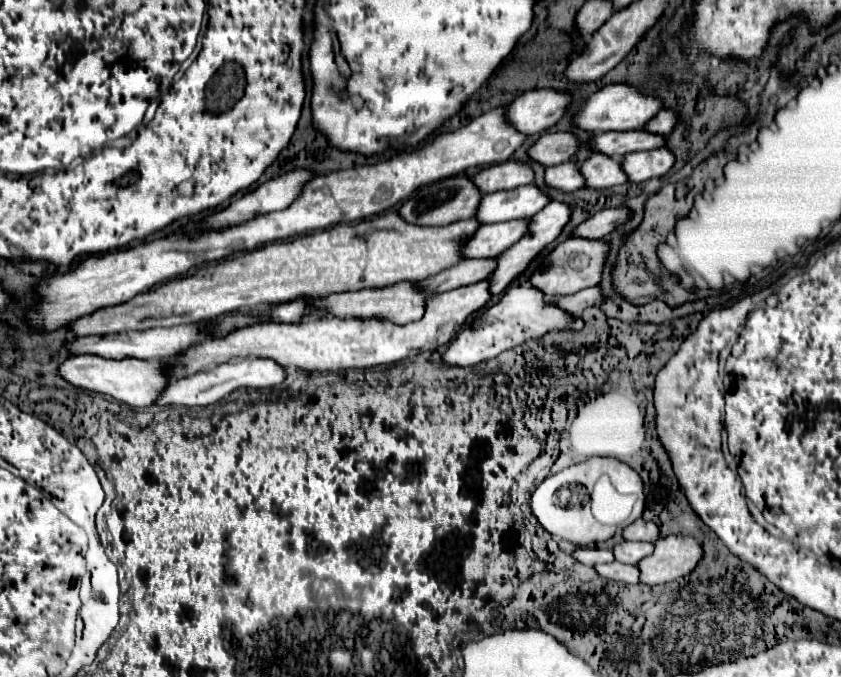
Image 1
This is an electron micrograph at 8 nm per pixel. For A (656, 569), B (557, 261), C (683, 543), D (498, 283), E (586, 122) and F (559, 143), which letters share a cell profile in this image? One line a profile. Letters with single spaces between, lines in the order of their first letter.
A C
B
D
E
F

